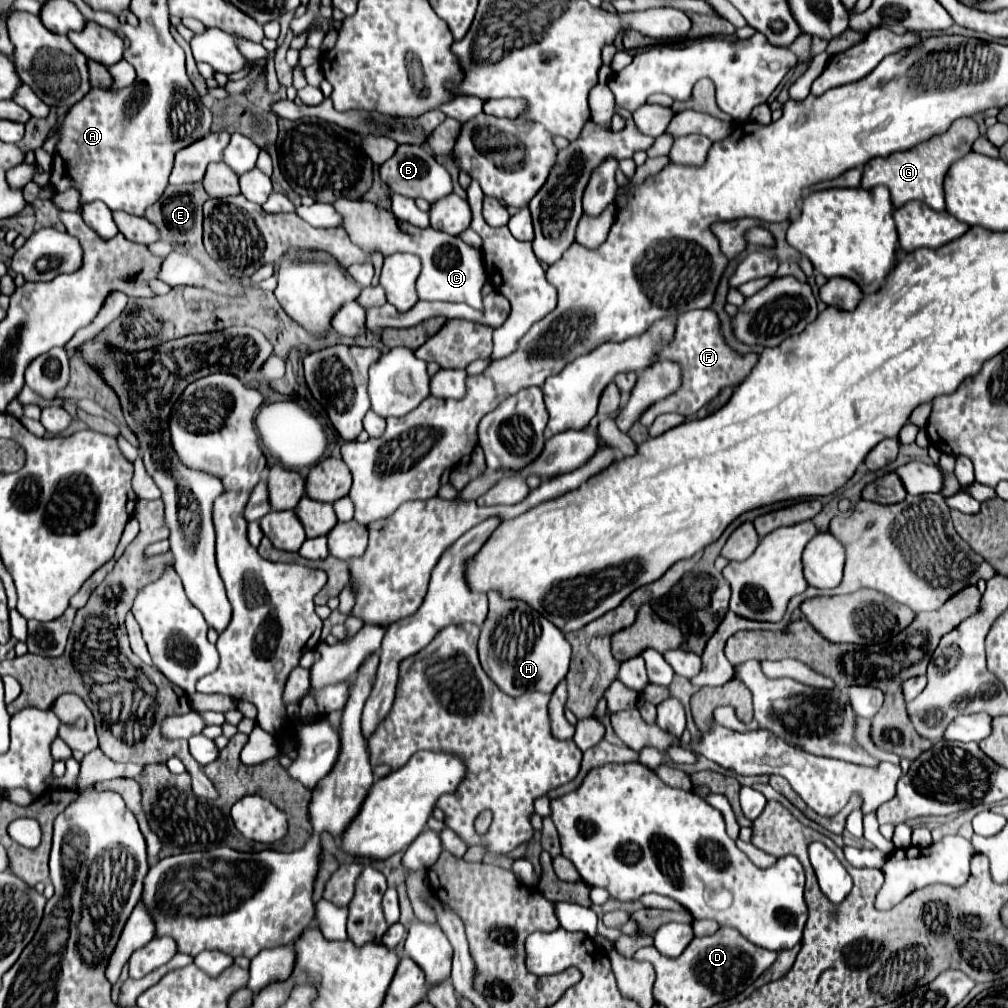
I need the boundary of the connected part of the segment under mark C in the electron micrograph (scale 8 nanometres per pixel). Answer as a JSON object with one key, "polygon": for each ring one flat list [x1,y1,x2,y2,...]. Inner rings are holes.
{"polygon":[[346,197,336,199,334,209,342,217,342,227,350,235,350,241,356,243,366,255,374,251,404,251,414,253,422,261,422,271,416,281,418,299,424,301,452,301,452,303,466,303,474,309,482,309,482,285,486,283,486,271,482,263,482,253,470,245,466,245,460,237,440,233,432,227,420,229,410,225,408,221,396,219,396,215,376,203,368,201,352,201],[376,219,376,221,372,221],[362,235,362,237,354,237]]}

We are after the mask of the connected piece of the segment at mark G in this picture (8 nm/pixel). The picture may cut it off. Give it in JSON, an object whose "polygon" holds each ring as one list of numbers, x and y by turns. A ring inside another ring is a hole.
{"polygon":[[958,119,952,123,952,127,942,133,942,135,934,135,928,141,922,141,920,145,908,149,908,151,898,151,898,153,890,153,888,157,874,157,864,165,864,173,862,173,862,187,864,189,872,189,876,185,886,185,890,189,890,197,894,207,902,207,906,201,918,199,924,201,926,205,930,205,936,211,944,209,944,175,950,169,950,165,964,157,964,153,968,153,972,149,972,143,980,137,978,131,978,123,974,119]]}

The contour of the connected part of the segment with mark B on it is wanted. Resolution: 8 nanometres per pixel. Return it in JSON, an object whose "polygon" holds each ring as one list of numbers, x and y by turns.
{"polygon":[[398,145,396,153,378,167,378,173,380,173,380,179,388,185,388,189,392,193,398,193,398,195,404,195,410,199,422,197,428,203,432,203,432,201,452,193,452,181,450,181,448,171,426,149,422,149,418,145]]}

